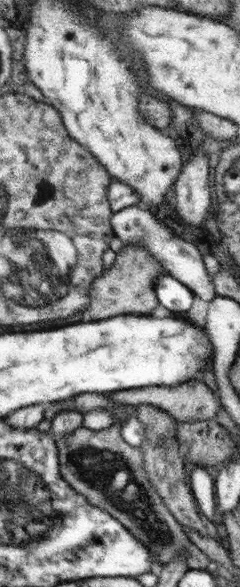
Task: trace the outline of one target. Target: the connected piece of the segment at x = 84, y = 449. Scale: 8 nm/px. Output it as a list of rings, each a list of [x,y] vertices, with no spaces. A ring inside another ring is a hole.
[[[119,423],[101,430],[81,426],[71,434],[55,439],[63,479],[93,506],[103,508],[127,526],[131,534],[149,550],[154,562],[168,564],[184,557],[188,570],[206,571],[211,560],[187,537],[182,525],[165,506],[143,468],[141,447],[131,446],[121,437]]]

